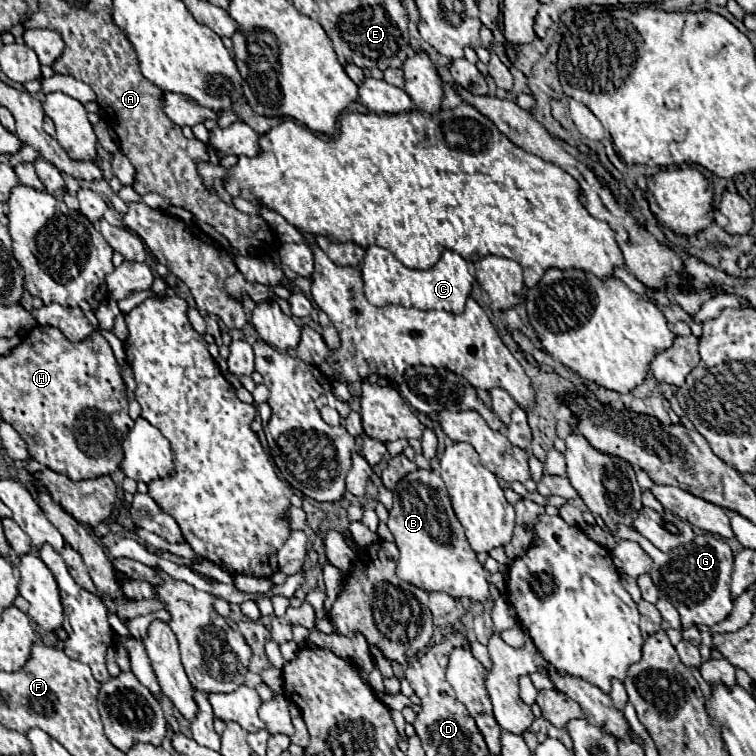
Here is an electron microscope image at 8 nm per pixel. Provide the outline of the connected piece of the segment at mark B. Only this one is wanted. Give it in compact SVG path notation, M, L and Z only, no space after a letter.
M416 470L406 474L394 488L394 504L388 518L388 528L394 534L394 542L400 548L400 560L396 574L398 578L426 590L446 592L454 598L486 600L488 582L486 570L476 560L464 536L464 528L458 522L444 480L432 470Z

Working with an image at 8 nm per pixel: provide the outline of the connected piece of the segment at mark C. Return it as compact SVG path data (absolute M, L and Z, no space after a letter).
M380 246L366 248L366 256L362 264L362 280L364 280L366 300L374 306L400 304L406 308L446 310L454 314L460 314L464 310L466 298L470 296L474 284L474 276L468 270L468 262L452 250L446 250L440 256L438 264L432 266L430 270L410 270Z

